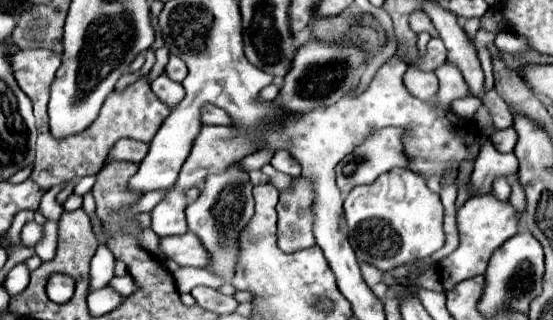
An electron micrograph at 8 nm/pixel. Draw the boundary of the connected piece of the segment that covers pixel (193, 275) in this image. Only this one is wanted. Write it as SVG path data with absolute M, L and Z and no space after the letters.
M178 268L174 272L174 280L176 280L176 288L178 292L190 292L194 286L204 284L204 286L212 286L212 288L220 288L226 280L220 278L214 272L208 272L206 268Z

